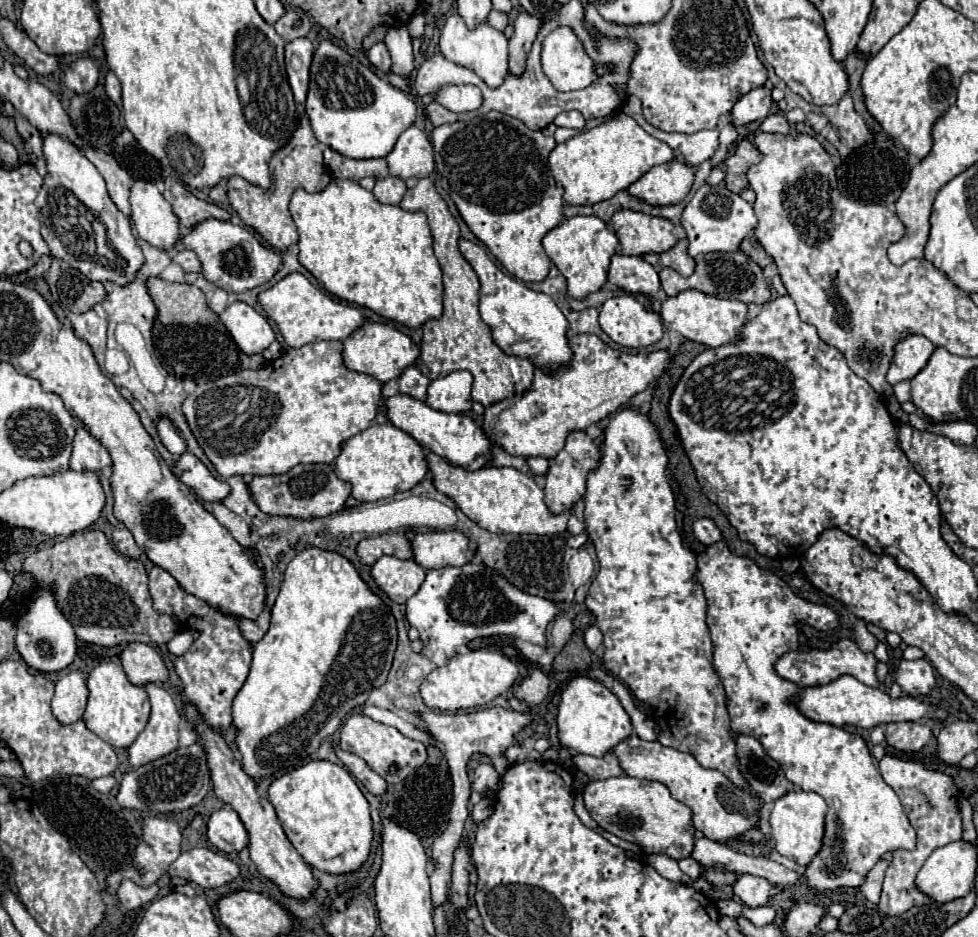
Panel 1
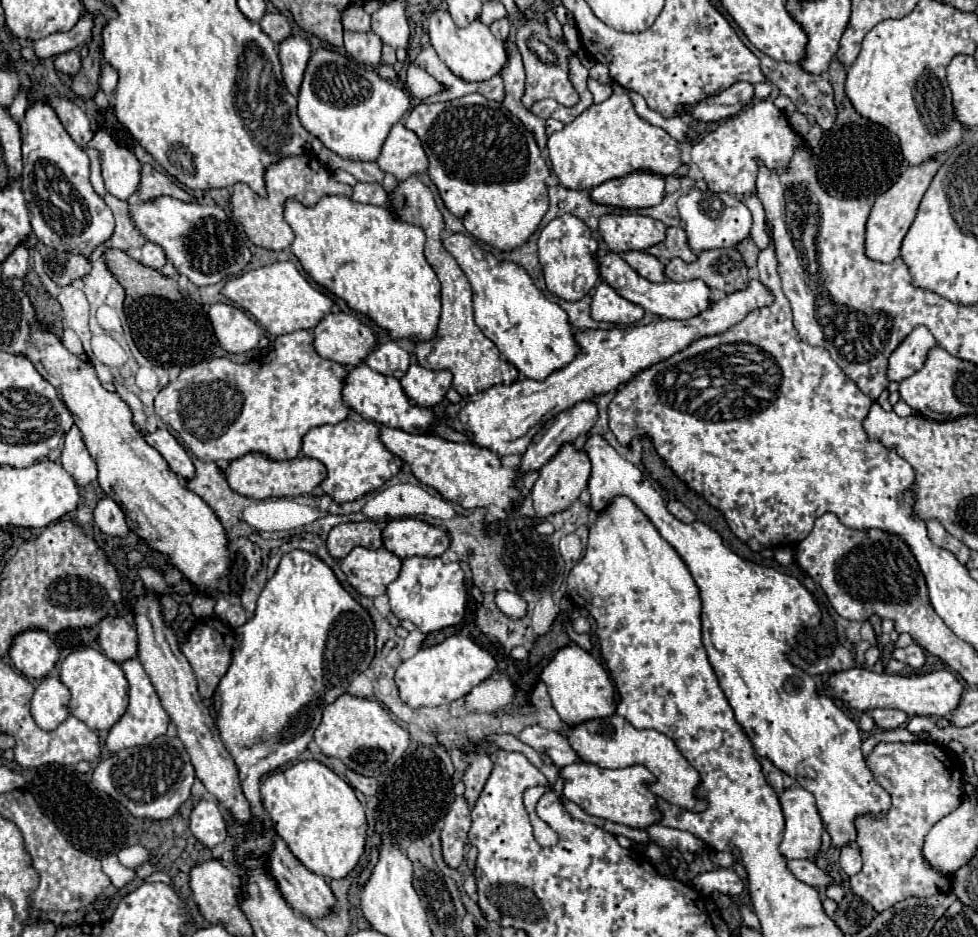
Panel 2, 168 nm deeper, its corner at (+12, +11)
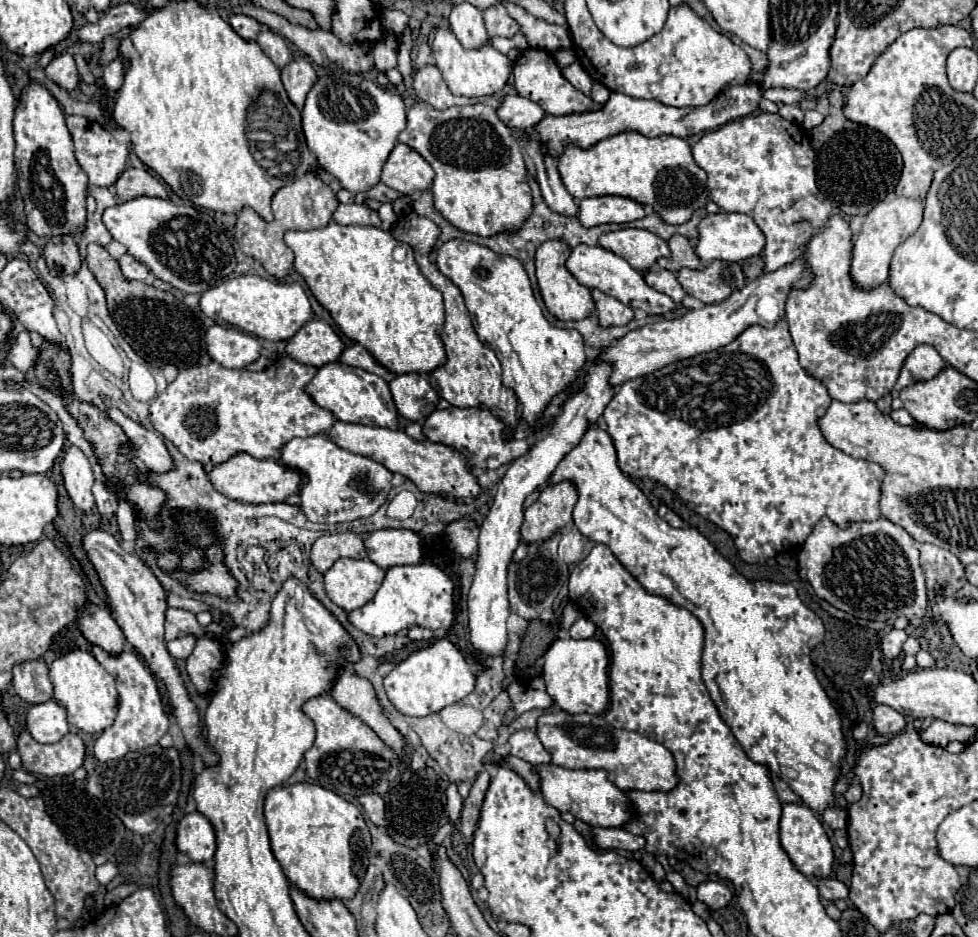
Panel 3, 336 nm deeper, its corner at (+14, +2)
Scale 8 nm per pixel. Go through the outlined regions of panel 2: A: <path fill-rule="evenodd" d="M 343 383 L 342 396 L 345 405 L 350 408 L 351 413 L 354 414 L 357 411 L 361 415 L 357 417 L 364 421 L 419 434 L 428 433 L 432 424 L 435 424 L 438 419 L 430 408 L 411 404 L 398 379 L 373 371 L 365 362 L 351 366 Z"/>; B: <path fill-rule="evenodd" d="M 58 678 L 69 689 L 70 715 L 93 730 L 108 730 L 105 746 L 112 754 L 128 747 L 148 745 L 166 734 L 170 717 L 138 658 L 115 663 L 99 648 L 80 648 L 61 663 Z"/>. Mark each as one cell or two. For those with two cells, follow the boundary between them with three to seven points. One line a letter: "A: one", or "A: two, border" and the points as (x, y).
A: one
B: two, border (120, 664), (119, 666), (127, 682), (127, 705), (121, 716), (108, 730)

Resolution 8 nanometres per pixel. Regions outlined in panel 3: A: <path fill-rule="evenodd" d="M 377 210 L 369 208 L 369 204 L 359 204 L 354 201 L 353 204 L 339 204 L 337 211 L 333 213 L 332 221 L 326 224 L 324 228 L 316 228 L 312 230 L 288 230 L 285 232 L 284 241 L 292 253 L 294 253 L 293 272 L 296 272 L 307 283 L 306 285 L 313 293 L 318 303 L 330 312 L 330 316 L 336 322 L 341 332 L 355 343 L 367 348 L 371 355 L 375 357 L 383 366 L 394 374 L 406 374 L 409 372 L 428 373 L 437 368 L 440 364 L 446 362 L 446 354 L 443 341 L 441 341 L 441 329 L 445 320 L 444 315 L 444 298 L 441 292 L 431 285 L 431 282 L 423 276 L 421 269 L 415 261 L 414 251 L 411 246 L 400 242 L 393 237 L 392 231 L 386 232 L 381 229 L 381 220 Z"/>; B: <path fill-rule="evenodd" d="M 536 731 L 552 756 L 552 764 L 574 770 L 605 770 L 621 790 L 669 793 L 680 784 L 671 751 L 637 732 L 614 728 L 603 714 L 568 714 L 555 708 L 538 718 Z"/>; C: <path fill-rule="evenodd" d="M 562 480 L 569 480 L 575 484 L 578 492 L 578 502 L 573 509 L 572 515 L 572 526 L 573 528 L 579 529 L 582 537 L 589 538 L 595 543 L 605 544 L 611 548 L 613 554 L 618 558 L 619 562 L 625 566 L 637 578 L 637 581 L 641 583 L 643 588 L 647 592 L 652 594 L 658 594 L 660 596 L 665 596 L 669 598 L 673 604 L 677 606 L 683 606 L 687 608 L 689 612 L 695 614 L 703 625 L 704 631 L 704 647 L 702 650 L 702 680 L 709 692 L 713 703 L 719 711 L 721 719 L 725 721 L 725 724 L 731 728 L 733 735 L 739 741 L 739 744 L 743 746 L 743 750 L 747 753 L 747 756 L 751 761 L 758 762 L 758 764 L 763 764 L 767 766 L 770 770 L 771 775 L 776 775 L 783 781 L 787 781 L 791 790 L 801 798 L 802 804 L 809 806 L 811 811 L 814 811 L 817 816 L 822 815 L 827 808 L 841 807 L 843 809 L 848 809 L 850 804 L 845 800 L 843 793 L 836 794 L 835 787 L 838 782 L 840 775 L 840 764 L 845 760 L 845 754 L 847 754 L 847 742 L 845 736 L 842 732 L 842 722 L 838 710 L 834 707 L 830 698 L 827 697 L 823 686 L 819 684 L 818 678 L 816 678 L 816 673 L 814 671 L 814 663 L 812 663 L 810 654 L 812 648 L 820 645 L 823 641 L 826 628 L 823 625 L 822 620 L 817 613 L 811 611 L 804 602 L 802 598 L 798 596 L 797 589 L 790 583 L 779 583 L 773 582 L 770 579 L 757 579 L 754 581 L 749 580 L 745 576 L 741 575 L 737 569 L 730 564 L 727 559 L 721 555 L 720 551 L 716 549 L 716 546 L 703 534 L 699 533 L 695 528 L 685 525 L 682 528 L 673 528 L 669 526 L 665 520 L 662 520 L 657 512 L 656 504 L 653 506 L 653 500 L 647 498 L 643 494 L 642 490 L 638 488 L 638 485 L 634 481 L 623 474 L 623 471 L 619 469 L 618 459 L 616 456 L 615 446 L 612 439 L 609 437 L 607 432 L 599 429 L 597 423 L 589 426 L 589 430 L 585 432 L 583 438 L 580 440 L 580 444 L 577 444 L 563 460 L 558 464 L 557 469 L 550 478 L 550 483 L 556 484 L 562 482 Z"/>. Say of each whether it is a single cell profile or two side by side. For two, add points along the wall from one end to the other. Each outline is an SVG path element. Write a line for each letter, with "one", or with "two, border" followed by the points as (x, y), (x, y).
A: two, border (332, 221), (345, 225), (359, 224), (380, 227)
B: one
C: one

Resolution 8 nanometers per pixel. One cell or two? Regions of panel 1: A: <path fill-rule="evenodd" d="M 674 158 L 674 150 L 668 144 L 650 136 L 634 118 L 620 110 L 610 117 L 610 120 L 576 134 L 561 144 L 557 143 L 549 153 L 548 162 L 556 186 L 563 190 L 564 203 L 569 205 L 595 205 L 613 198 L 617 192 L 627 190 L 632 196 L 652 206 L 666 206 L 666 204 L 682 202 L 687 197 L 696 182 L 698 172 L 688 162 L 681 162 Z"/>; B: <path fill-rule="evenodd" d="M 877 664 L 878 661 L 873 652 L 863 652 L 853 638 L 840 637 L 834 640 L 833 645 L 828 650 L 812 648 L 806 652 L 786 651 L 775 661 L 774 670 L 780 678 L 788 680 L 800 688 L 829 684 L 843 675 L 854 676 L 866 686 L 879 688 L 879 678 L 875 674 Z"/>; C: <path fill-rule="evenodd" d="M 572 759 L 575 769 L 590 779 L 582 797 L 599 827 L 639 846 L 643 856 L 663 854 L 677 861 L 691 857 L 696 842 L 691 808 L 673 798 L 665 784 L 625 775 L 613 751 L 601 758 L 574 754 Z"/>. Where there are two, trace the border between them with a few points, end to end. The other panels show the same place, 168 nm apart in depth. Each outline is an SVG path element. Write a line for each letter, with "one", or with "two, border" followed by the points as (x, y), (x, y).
A: two, border (673, 159), (653, 165), (626, 189)
B: one
C: two, border (624, 775), (607, 777), (590, 780)

